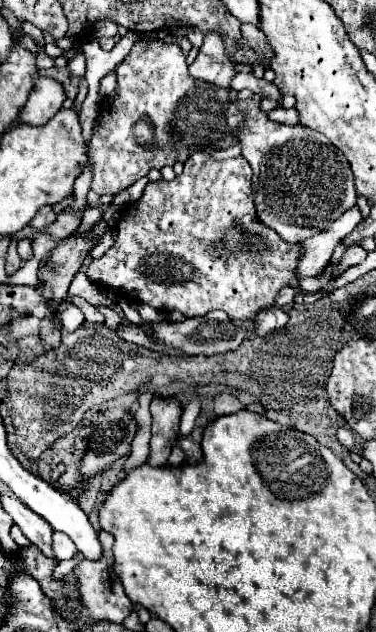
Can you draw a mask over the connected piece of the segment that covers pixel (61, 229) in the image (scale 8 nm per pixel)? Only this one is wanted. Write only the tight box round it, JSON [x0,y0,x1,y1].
[44,163,92,239]

